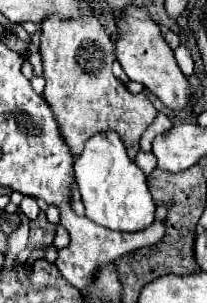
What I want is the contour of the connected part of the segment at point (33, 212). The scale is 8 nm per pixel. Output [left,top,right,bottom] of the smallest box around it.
[21,197,41,221]

